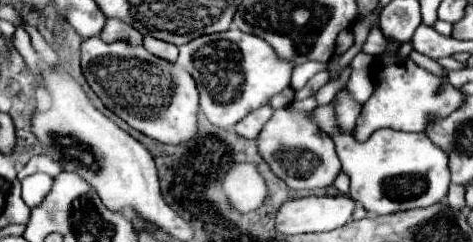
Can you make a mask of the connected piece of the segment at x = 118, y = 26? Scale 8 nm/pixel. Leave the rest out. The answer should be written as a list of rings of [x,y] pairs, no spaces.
[[[109,18],[103,32],[99,34],[99,38],[103,42],[115,42],[115,40],[127,40],[129,44],[141,44],[141,32],[131,28],[129,24],[117,20],[117,18]]]

